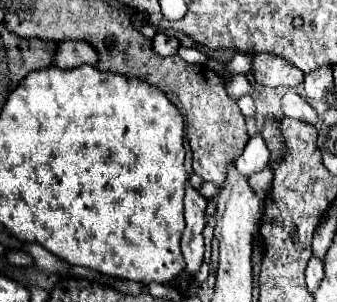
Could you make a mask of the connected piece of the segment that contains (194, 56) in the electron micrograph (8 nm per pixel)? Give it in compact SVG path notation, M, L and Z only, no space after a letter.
M180 48L178 54L180 54L186 62L190 62L190 64L206 64L206 62L208 62L208 58L206 58L200 50L196 50L196 48Z

